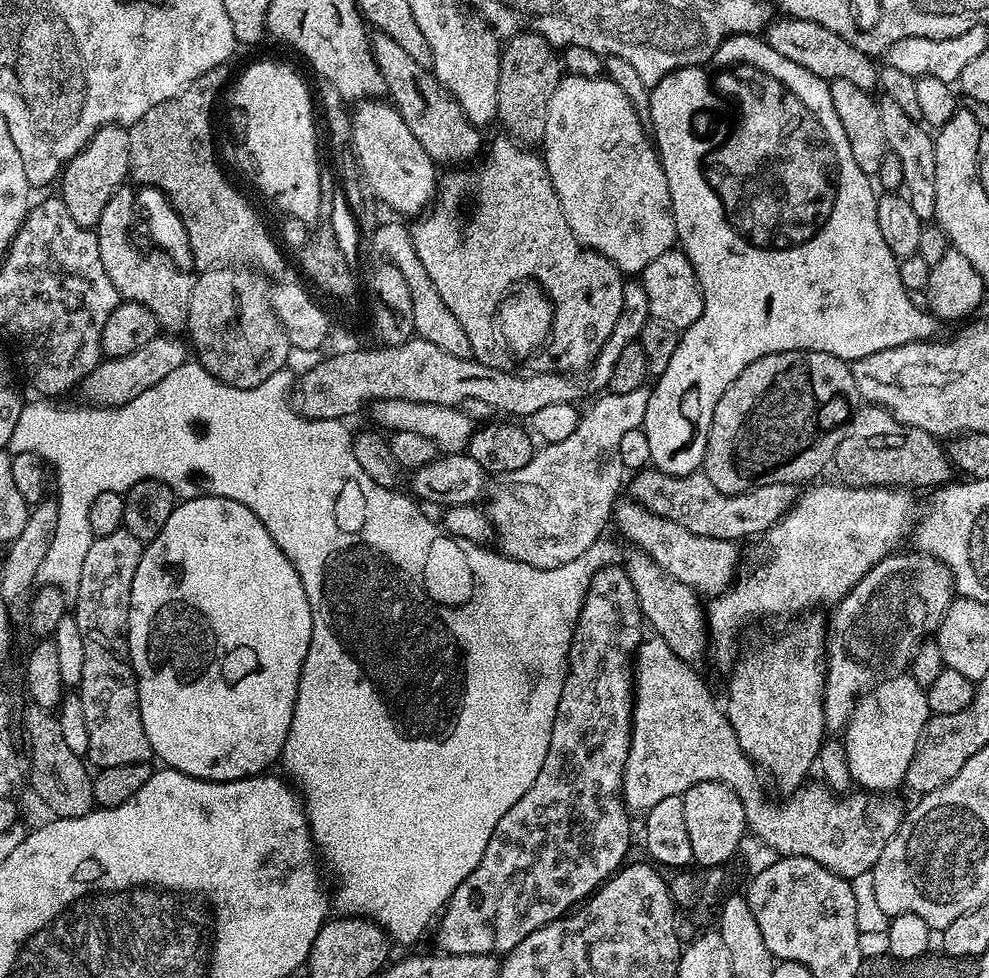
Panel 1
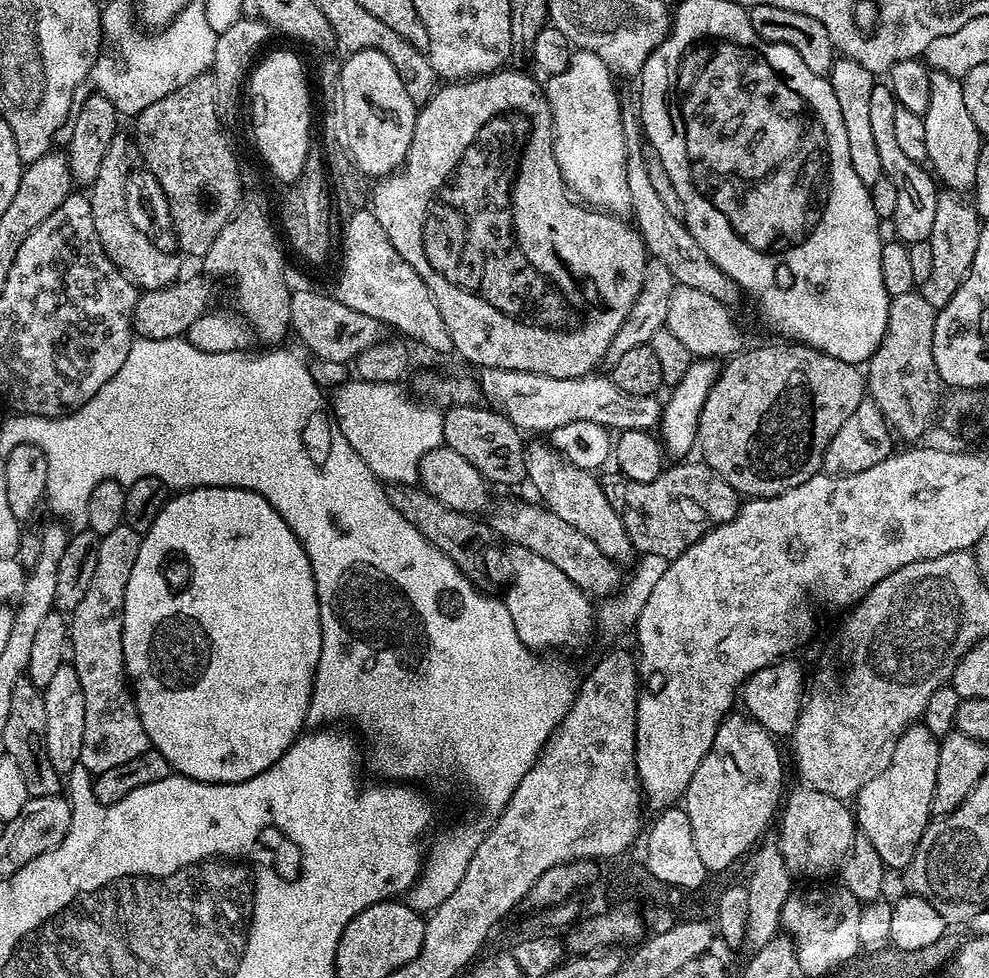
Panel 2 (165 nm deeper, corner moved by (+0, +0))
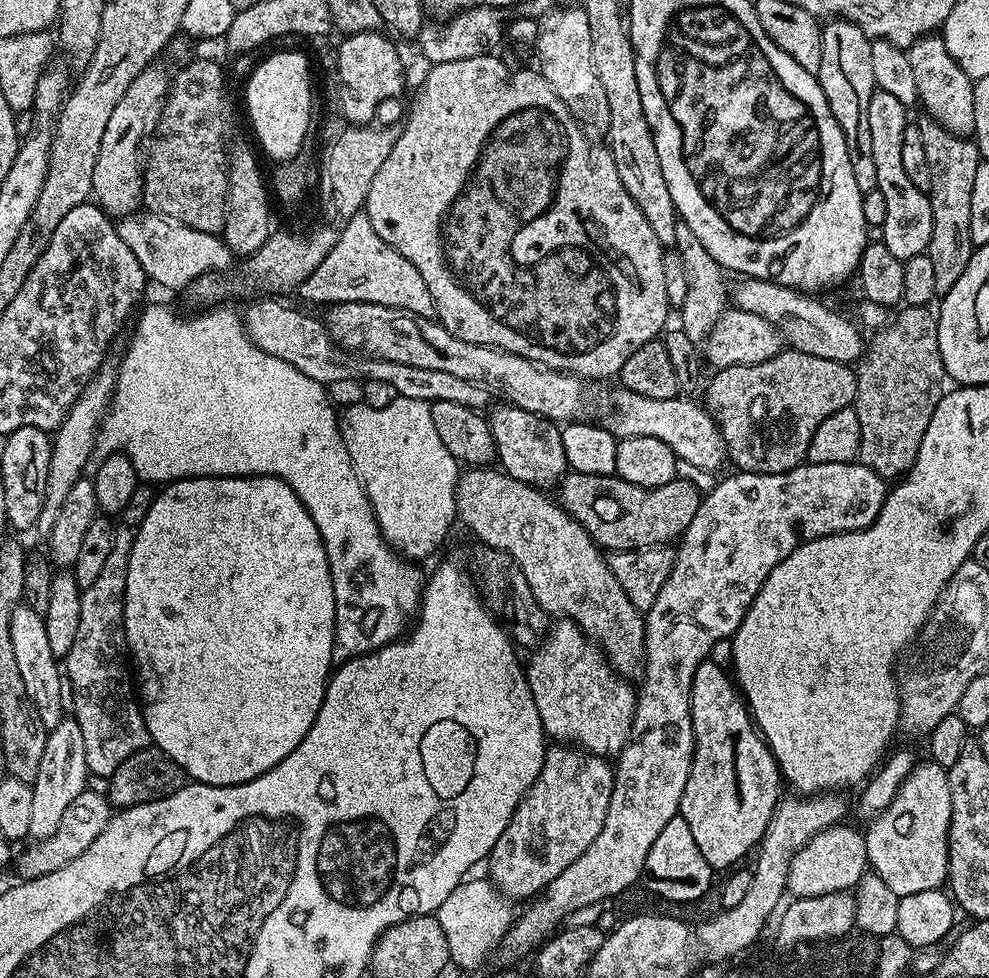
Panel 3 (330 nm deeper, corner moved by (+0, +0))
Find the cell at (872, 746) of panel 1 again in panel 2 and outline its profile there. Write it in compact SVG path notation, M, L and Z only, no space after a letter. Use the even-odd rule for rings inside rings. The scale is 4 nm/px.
M923 722L911 724L896 740L888 765L872 776L854 797L855 823L859 831L878 850L885 869L907 869L914 858L914 850L933 819L932 800L938 782L938 754L940 740Z

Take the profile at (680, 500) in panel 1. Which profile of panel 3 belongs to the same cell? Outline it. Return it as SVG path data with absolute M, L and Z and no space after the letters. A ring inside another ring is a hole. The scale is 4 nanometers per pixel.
M569 471L559 481L559 488L560 507L589 532L601 549L609 553L625 552L627 548L664 546L675 541L684 535L690 522L694 522L694 514L698 514L702 499L702 492L683 478L666 482L666 486L643 488L615 474L603 476Z

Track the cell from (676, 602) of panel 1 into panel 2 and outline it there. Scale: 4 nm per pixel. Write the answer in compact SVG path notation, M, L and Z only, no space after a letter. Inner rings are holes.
M529 443L526 448L526 477L527 483L532 483L532 488L541 496L543 507L548 508L562 522L570 522L574 530L586 534L606 558L617 562L625 562L634 556L634 549L630 540L630 534L626 532L626 526L622 526L622 518L618 518L618 510L610 506L610 498L602 490L599 479L589 469L574 466L551 443Z

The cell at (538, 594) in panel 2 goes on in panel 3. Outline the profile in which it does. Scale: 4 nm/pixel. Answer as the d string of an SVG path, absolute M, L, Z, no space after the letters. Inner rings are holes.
M564 618L551 629L548 639L531 653L532 661L527 661L526 671L530 694L534 694L534 706L542 718L542 726L553 741L567 742L593 756L615 757L624 748L632 729L632 720L636 717L636 698L627 679L610 663L599 643L584 635L584 631L575 622Z

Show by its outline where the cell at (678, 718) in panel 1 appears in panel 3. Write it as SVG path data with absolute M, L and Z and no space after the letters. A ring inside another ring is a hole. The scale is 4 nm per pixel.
M575 746L552 747L545 751L538 778L514 810L506 830L502 830L502 838L494 842L492 855L486 861L486 872L491 881L504 895L515 901L543 893L548 884L554 882L554 878L558 878L558 874L562 874L562 870L566 870L570 862L574 862L574 858L579 858L583 852L590 850L590 842L598 838L602 822L606 822L606 806L610 806L613 765L605 757L593 756L591 752Z

